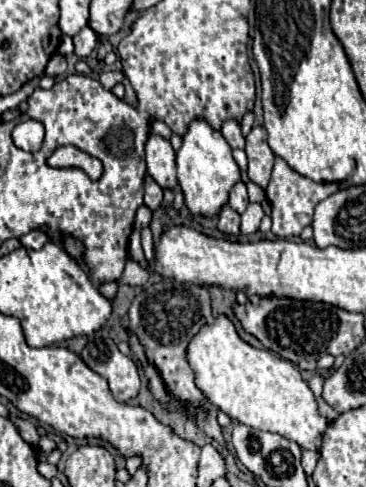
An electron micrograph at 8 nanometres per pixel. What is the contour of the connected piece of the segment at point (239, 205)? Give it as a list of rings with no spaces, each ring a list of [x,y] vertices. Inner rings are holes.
[[[240,181],[234,185],[232,193],[230,193],[230,201],[228,205],[236,211],[236,213],[244,213],[248,207],[248,193],[246,193],[246,185]]]

